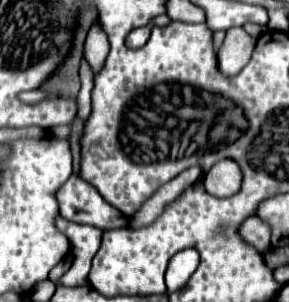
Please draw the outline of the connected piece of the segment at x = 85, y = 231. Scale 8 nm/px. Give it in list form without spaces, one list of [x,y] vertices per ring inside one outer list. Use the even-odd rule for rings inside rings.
[[[56,218],[56,228],[64,232],[64,236],[70,240],[70,252],[74,257],[72,268],[62,276],[64,286],[84,286],[88,282],[88,274],[91,269],[92,259],[98,246],[102,230],[94,226],[84,226],[76,222],[68,222],[66,218]]]

